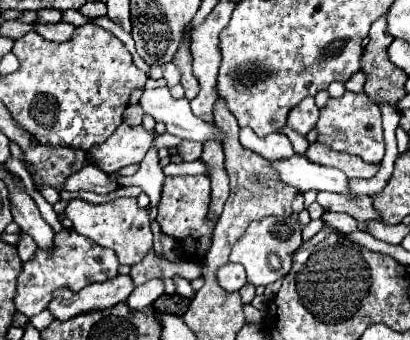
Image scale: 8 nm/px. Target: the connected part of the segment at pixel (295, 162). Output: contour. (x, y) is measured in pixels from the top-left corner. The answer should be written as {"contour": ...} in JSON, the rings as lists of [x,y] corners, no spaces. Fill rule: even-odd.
{"contour":[[[293,156],[283,162],[271,162],[279,172],[281,180],[299,188],[299,192],[307,190],[325,190],[343,194],[347,198],[355,198],[349,190],[349,178],[337,168],[327,168],[321,164],[313,164],[305,160],[305,156]]]}

